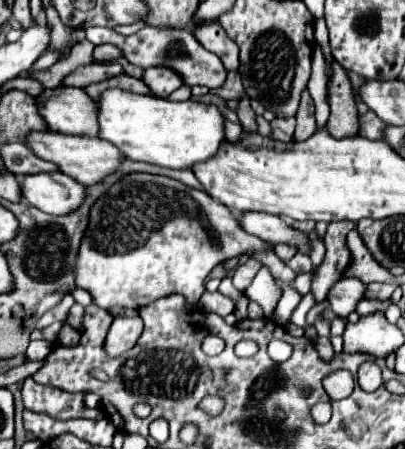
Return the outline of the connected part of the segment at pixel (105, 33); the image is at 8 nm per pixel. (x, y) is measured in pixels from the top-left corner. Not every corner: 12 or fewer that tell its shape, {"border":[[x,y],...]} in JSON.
{"border":[[145,26],[133,36],[87,28],[141,68],[179,72],[185,86],[219,88],[223,62],[189,28]]}

